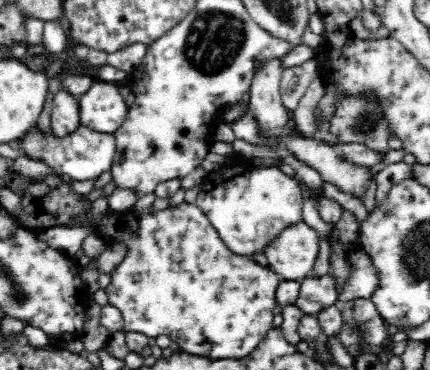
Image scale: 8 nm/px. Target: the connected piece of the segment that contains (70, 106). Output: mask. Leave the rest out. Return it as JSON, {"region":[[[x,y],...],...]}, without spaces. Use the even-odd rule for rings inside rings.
{"region":[[[63,89],[55,93],[50,125],[57,135],[67,135],[81,123],[78,98]]]}

